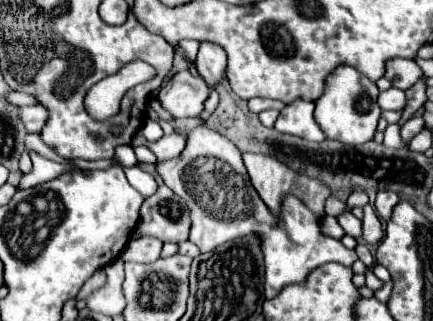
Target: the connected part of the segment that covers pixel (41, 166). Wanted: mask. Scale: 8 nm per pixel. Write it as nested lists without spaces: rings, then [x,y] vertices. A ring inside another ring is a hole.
[[[30,152],[30,157],[33,163],[32,170],[27,176],[23,176],[19,188],[33,188],[33,186],[37,186],[41,182],[47,182],[47,180],[53,180],[53,178],[61,176],[63,172],[77,170],[73,164],[67,164],[67,162],[55,164],[54,161],[37,156],[35,152]]]

